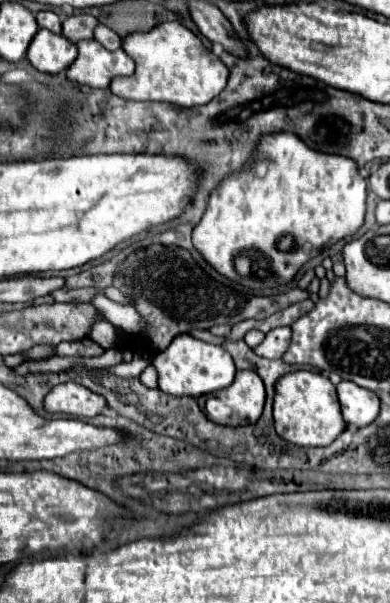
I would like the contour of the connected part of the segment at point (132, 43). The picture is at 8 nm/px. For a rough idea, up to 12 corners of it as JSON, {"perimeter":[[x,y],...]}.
{"perimeter":[[176,21],[130,33],[128,101],[206,105],[228,67]]}

